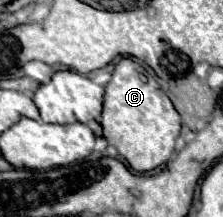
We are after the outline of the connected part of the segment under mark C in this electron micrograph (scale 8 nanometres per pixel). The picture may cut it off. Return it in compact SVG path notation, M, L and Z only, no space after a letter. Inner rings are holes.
M123 57L113 69L113 79L105 87L99 123L109 145L113 145L121 157L127 159L131 169L139 173L167 163L181 133L181 117L175 111L171 99L161 91L155 79L143 75L143 67L131 57Z

